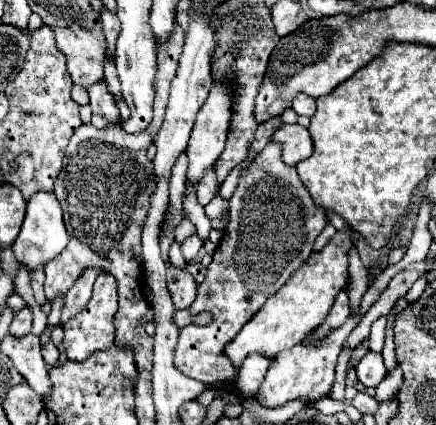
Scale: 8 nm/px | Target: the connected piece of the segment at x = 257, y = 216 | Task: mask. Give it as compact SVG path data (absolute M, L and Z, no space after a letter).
M269 142L241 174L231 196L229 214L231 222L213 252L207 276L197 288L197 298L189 306L193 316L203 310L213 312L213 324L183 326L175 348L175 366L185 376L207 386L225 386L235 378L235 366L221 356L225 344L231 342L245 322L265 304L273 294L271 290L279 290L293 270L309 258L315 238L327 224L325 210L313 204L295 166L287 166L281 160L277 142Z

